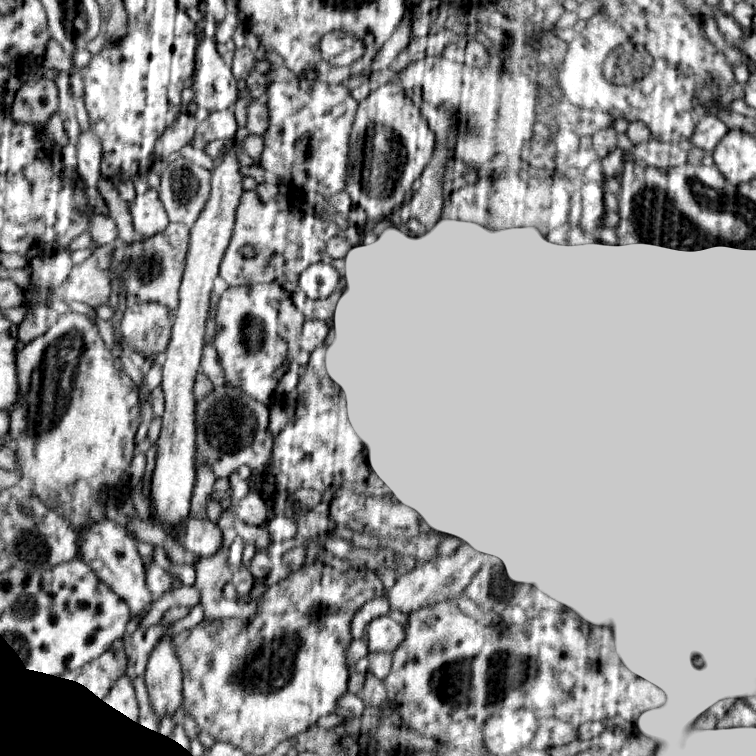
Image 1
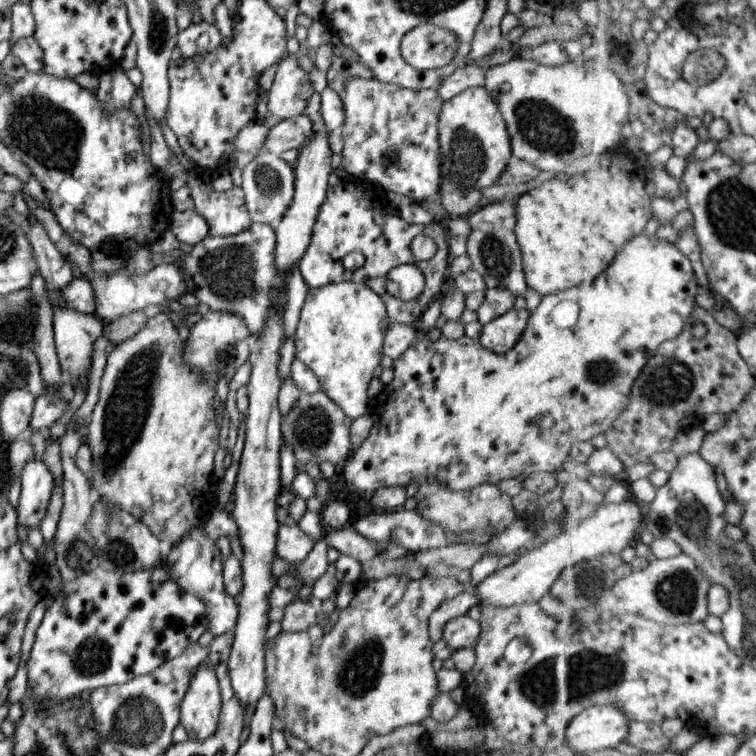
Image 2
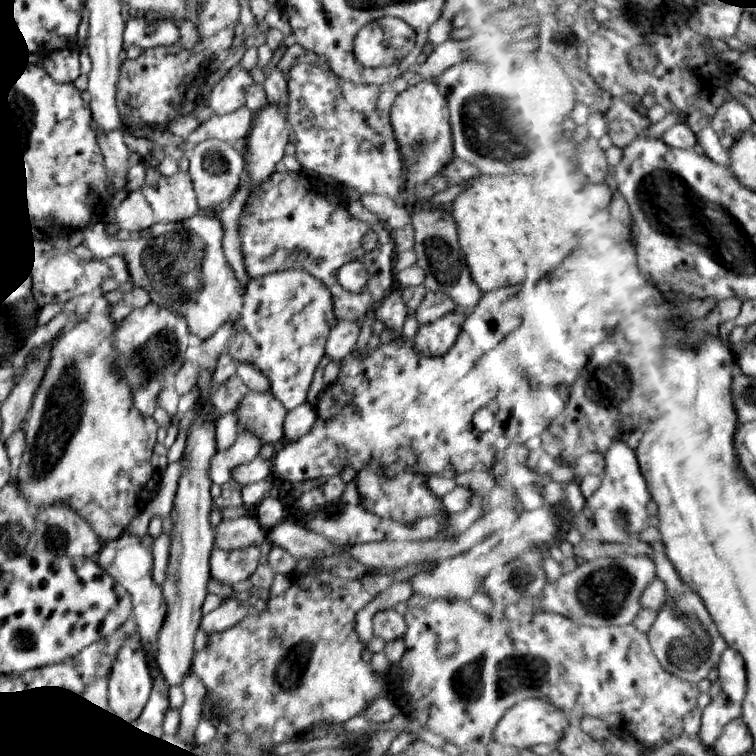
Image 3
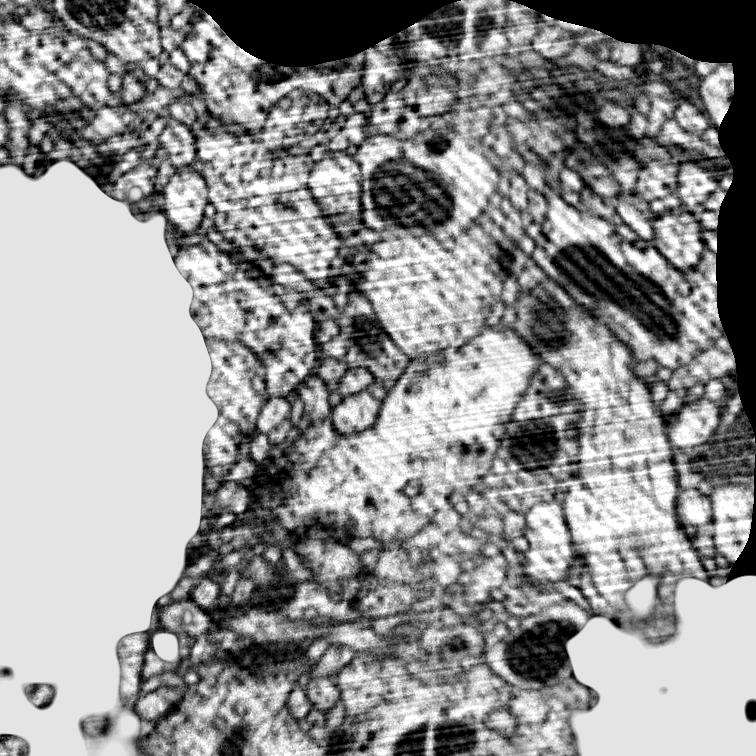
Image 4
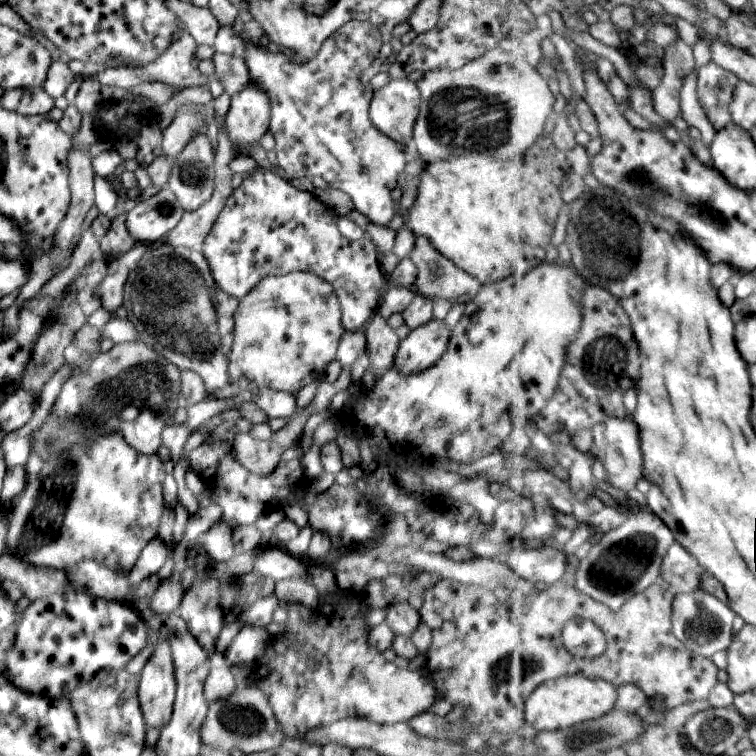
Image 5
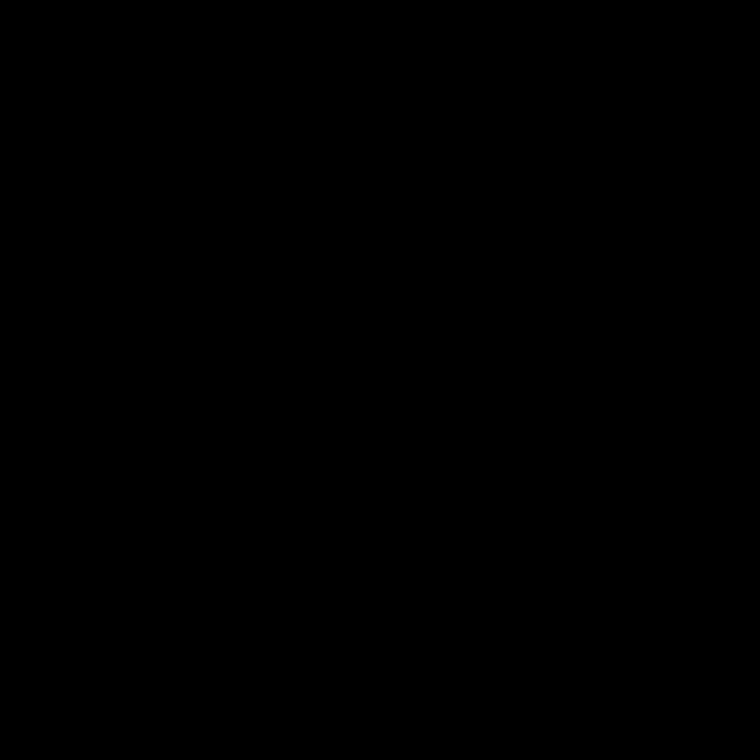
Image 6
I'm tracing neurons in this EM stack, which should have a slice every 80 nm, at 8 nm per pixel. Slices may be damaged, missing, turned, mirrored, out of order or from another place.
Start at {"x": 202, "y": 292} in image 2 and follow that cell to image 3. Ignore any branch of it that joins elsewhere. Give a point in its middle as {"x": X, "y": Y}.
{"x": 180, "y": 264}

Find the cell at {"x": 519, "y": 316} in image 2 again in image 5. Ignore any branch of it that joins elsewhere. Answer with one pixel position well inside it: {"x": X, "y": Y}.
{"x": 420, "y": 348}

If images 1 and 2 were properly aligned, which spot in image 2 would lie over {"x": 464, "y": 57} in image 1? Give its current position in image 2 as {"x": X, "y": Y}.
{"x": 545, "y": 59}

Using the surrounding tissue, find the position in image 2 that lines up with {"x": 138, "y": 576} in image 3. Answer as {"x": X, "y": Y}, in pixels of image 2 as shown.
{"x": 207, "y": 588}

